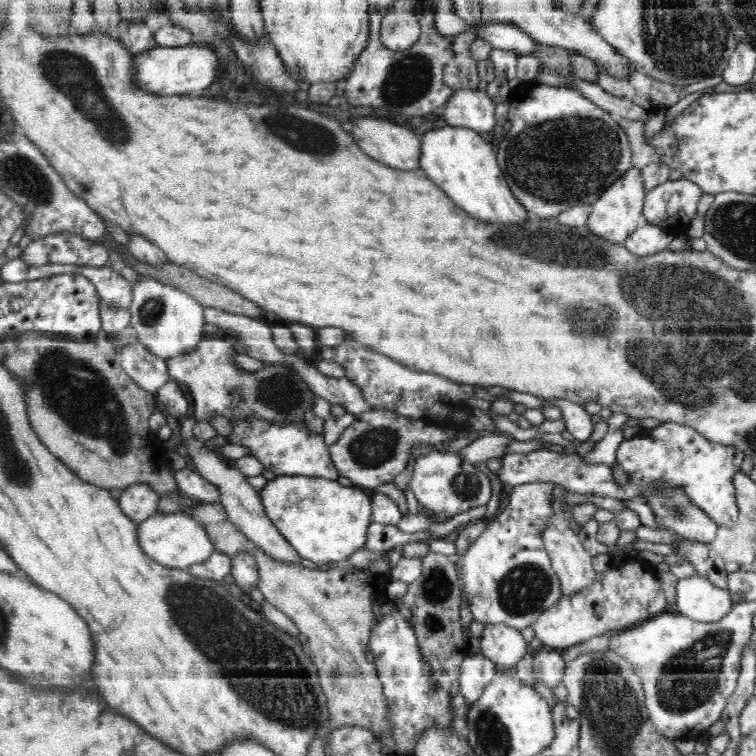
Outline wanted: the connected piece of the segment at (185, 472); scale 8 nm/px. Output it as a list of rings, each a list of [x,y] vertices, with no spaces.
[[[190,468],[174,470],[174,476],[179,490],[196,502],[214,503],[218,501],[220,489],[215,484],[209,483],[198,471]]]

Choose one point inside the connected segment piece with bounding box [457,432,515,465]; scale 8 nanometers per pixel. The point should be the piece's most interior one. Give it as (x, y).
(491, 445)

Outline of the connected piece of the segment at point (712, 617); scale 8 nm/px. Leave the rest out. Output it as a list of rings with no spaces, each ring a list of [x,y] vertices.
[[[695,574],[678,579],[676,608],[683,615],[700,622],[719,621],[731,609],[734,599],[728,589],[721,589]]]

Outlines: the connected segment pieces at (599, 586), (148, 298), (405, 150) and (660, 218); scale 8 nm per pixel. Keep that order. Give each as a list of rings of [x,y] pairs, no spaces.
[[[611,556],[608,570],[604,574],[595,574],[595,579],[576,593],[562,594],[562,596],[548,607],[533,622],[532,627],[541,646],[550,650],[565,650],[568,646],[580,644],[594,636],[600,636],[612,630],[618,632],[642,623],[646,618],[658,613],[664,613],[667,598],[662,594],[656,574],[648,572],[654,570],[647,561],[626,560]]]
[[[142,277],[132,284],[131,326],[137,332],[138,341],[157,357],[168,360],[174,355],[194,350],[200,339],[206,336],[202,306],[192,295],[152,277]]]
[[[363,116],[362,118],[356,118],[353,121],[353,128],[356,128],[352,132],[352,138],[356,140],[360,149],[364,150],[364,153],[368,152],[368,156],[376,158],[376,160],[384,160],[388,166],[394,166],[398,170],[415,170],[420,169],[420,154],[422,154],[422,141],[421,135],[416,132],[412,132],[410,128],[406,126],[396,126],[396,124],[390,124],[390,122],[384,122],[384,120],[376,120],[374,117]]]
[[[687,178],[668,180],[645,192],[643,216],[650,224],[664,228],[671,235],[683,235],[697,215],[700,186]]]

